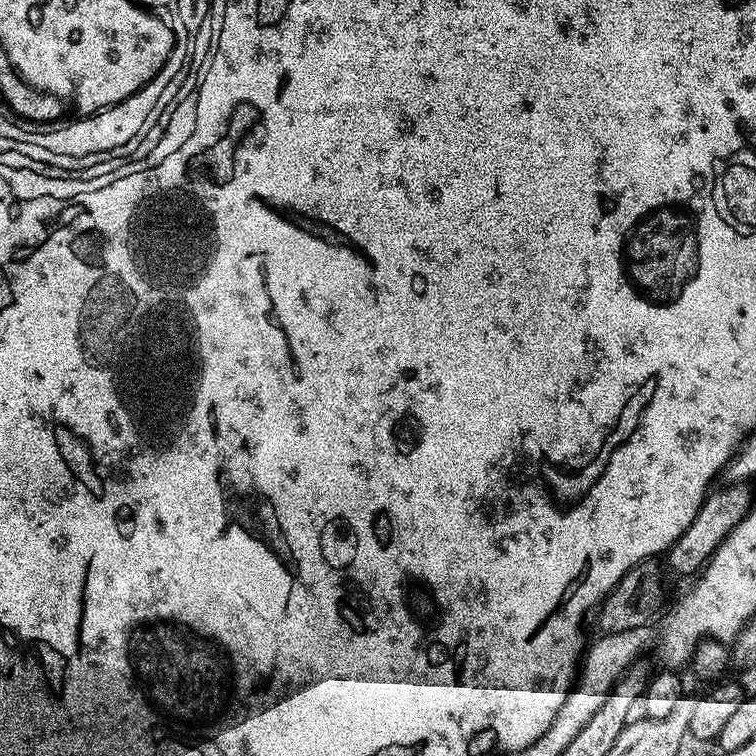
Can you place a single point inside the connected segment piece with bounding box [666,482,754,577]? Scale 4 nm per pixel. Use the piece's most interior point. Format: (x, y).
(722, 510)

